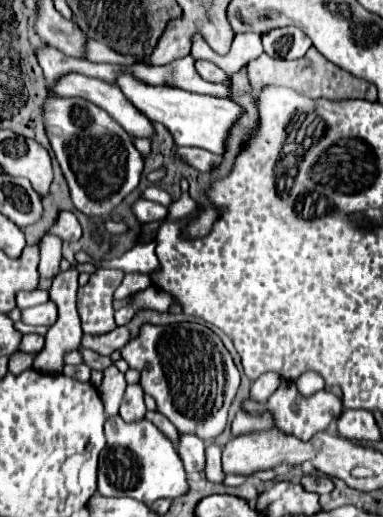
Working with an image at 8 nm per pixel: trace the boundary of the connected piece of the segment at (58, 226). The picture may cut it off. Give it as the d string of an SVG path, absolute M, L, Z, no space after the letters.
M62 212L62 214L58 216L56 224L50 226L46 232L48 232L48 234L54 234L54 236L58 236L58 238L64 238L66 242L76 242L76 240L80 240L80 236L82 236L80 222L78 222L78 218L76 218L72 212Z

